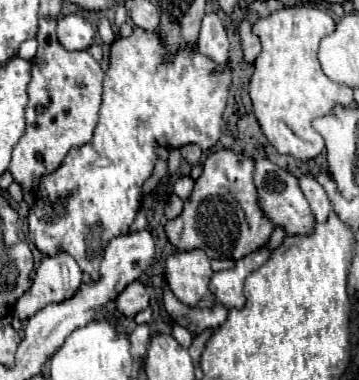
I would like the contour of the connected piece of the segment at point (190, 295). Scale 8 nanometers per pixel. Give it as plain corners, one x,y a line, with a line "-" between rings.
203,250
175,252
167,258
165,278
175,298
185,306
203,310
215,304
215,296
209,290
211,276
211,262

